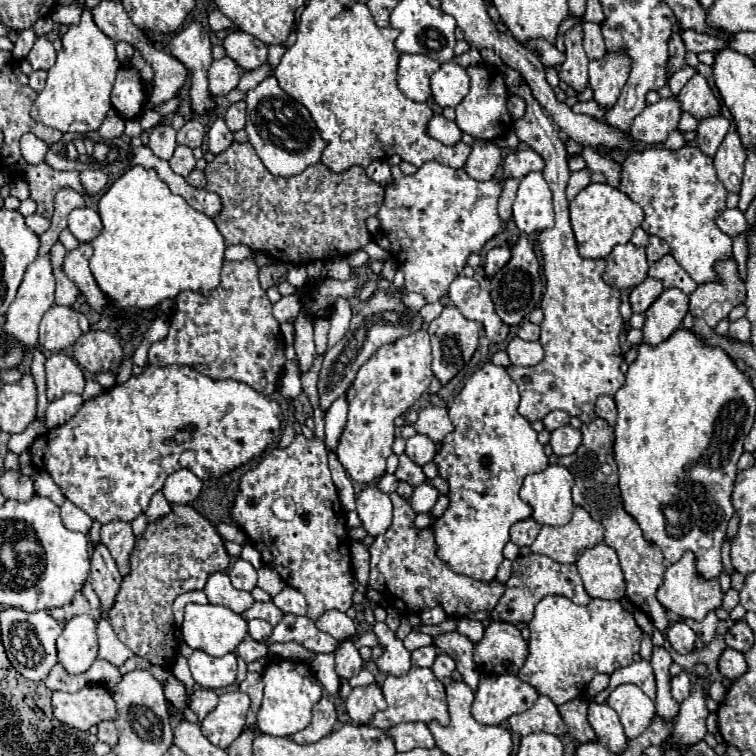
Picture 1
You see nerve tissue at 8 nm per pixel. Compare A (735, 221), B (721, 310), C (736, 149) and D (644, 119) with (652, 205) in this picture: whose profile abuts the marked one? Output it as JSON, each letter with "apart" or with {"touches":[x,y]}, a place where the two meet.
{"A":{"touches":[719,227]},"B":{"touches":[716,271]},"C":{"touches":[717,176]},"D":{"touches":[652,145]}}

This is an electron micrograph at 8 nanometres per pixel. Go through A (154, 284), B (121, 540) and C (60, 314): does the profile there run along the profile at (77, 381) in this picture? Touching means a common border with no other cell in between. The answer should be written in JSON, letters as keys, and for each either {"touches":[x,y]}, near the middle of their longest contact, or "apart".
{"A":"apart","B":"apart","C":{"touches":[59,351]}}

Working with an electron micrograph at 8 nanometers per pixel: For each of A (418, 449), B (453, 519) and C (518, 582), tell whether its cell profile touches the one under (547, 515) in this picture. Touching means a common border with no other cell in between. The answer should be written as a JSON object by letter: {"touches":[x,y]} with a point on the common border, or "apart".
{"A":"apart","B":{"touches":[521,486]},"C":"apart"}

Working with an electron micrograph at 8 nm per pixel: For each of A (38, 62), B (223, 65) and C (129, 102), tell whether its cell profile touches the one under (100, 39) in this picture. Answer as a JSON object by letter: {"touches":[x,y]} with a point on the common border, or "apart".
{"A":{"touches":[54,63]},"B":"apart","C":{"touches":[112,86]}}

